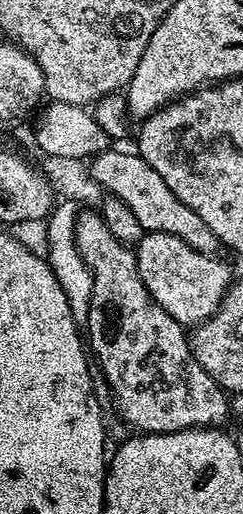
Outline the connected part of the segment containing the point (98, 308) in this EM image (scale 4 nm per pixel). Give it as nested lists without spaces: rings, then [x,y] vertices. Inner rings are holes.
[[[79,210],[74,240],[94,282],[90,308],[84,320],[88,351],[96,360],[97,370],[98,367],[102,370],[102,375],[114,394],[114,407],[118,410],[119,417],[128,426],[134,427],[130,429],[148,435],[222,425],[226,419],[227,392],[223,391],[212,377],[208,377],[208,373],[204,373],[200,361],[196,361],[196,357],[190,352],[187,328],[177,323],[164,309],[160,309],[152,293],[148,293],[144,281],[140,281],[137,254],[112,235],[97,210]]]

